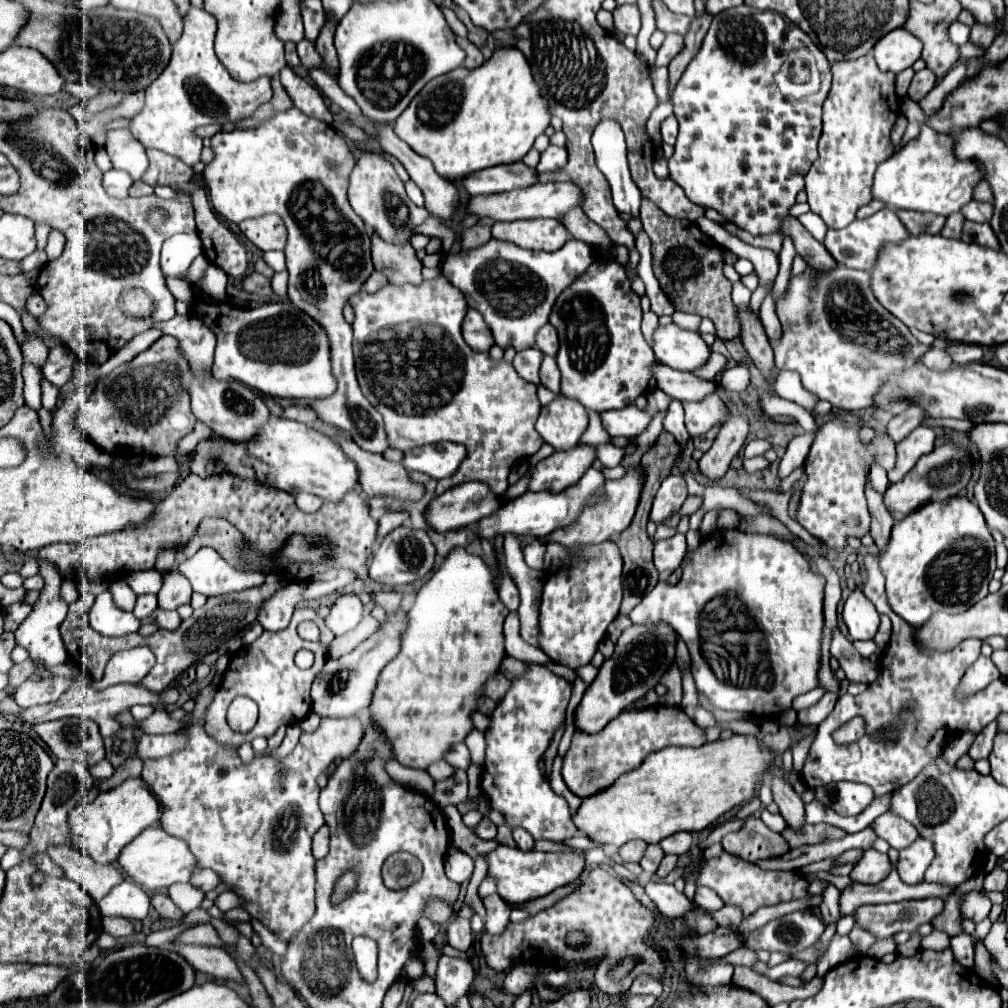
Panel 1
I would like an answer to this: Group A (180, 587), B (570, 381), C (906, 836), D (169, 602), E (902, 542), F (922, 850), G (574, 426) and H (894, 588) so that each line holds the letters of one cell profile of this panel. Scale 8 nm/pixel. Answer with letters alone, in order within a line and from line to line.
A D
B
C
E H
F
G

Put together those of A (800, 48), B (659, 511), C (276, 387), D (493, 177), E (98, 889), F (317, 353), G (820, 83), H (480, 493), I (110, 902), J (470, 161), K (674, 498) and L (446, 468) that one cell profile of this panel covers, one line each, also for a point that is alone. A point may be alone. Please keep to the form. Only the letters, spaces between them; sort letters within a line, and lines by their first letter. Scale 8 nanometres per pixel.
A G
B K
C F
D
E
H
I
J
L

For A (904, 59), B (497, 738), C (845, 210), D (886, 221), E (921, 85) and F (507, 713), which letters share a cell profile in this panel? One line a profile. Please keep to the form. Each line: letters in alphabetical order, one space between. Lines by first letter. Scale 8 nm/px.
A
B F
C
D
E

